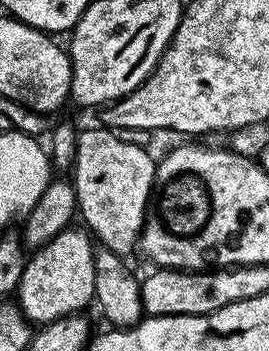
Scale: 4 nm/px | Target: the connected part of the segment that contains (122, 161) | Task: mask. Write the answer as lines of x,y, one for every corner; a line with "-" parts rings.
111,128
88,129
76,139
74,184
76,208
84,216
83,224
99,240
103,248
127,255
137,248
144,222
150,213
150,202
156,188
157,158
151,157
140,145
127,141
127,136

